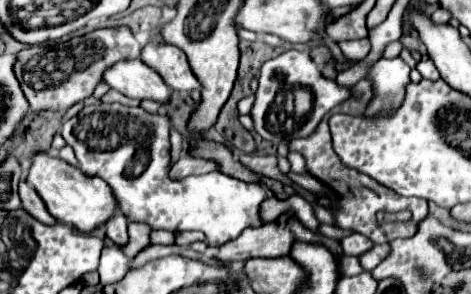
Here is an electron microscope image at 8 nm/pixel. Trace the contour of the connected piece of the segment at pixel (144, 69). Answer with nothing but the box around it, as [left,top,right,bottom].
[102,58,170,104]

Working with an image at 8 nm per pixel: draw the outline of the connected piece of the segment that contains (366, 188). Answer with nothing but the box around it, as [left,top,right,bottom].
[298,114,428,242]

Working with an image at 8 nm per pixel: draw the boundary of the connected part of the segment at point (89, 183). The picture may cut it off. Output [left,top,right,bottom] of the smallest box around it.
[26,152,118,232]

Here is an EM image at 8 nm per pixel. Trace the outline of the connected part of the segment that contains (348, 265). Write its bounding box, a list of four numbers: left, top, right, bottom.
[340,256,362,276]

